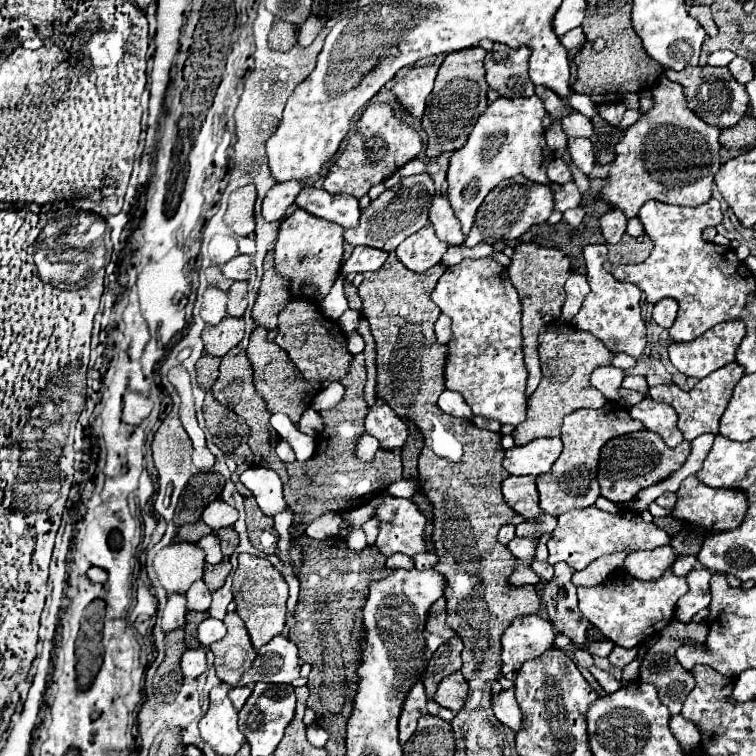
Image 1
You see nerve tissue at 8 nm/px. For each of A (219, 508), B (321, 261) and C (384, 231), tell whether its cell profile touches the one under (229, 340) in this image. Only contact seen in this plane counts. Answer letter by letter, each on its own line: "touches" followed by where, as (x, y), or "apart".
A: apart
B: apart
C: apart

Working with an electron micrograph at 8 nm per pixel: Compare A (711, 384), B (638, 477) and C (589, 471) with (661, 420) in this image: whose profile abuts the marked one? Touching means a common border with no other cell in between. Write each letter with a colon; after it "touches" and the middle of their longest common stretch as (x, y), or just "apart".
A: touches (674, 410)
B: touches (663, 438)
C: touches (635, 419)

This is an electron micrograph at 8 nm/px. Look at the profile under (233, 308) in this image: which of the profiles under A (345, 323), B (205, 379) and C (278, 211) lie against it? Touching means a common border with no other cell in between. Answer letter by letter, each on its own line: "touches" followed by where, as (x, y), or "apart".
A: apart
B: apart
C: apart

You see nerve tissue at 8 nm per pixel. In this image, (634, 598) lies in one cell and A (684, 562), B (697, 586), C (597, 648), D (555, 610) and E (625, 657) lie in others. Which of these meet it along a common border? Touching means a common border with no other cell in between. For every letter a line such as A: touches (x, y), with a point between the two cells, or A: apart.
A: touches (675, 574)
B: touches (680, 596)
C: touches (610, 640)
D: touches (579, 608)
E: touches (626, 647)

